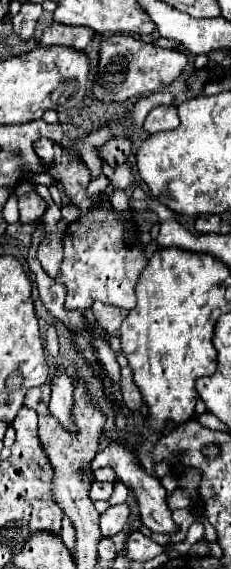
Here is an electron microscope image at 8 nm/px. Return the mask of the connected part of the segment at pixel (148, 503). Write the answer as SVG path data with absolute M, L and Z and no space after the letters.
M117 442L109 444L103 452L99 452L99 454L93 458L91 470L103 468L103 466L111 466L111 468L117 472L119 480L121 480L125 486L129 486L129 488L135 490L135 498L139 500L139 508L141 508L141 522L143 522L151 532L169 534L169 536L173 536L173 534L179 532L179 526L173 522L171 510L169 510L169 506L167 506L167 502L165 502L165 498L167 498L165 488L161 486L161 482L159 482L157 478L149 476L149 474L137 464L135 456L133 456L129 450L125 450L125 448L123 448L121 444L117 444Z

